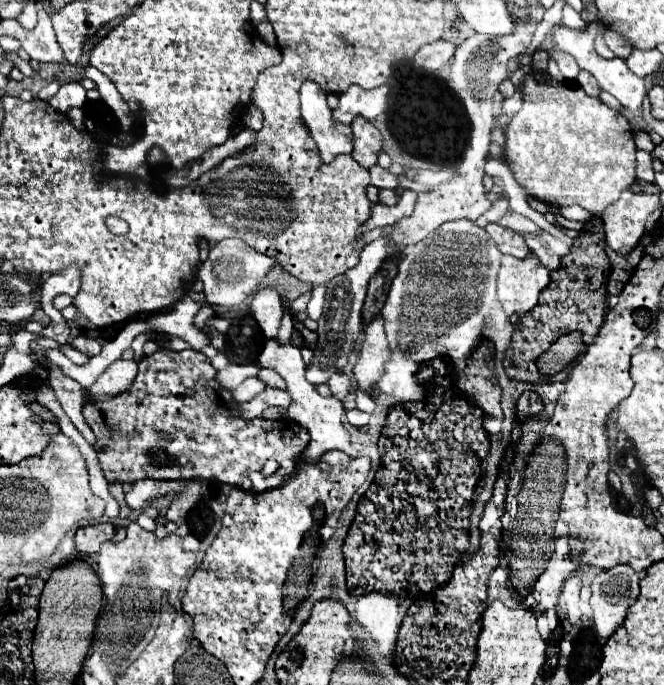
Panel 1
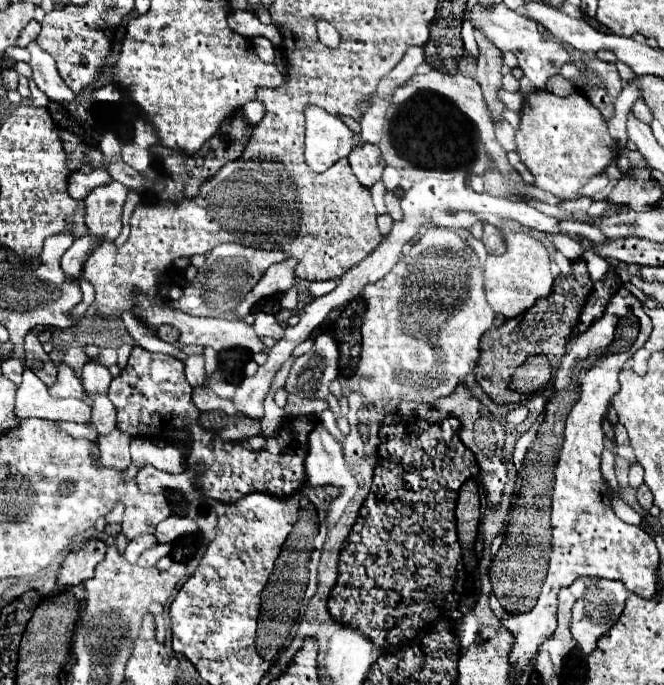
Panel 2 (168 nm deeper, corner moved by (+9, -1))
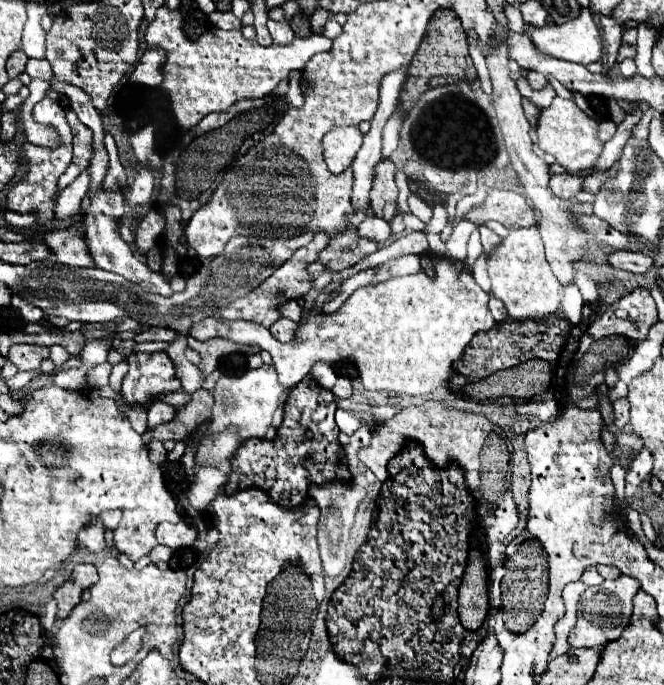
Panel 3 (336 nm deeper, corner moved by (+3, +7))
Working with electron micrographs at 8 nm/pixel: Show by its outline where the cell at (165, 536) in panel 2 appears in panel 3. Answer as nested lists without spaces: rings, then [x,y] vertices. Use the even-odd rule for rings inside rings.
[[[163,522],[157,528],[157,540],[159,540],[159,544],[169,546],[173,550],[189,548],[197,540],[197,530],[185,522],[179,522],[179,524]]]

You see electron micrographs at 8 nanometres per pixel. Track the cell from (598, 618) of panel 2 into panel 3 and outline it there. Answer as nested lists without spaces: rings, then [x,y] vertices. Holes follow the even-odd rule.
[[[621,576],[617,580],[605,580],[601,586],[589,586],[579,600],[577,624],[569,632],[569,644],[573,648],[603,648],[607,642],[617,640],[629,624],[629,618],[633,614],[631,600],[639,588],[641,588],[639,580],[629,576]]]

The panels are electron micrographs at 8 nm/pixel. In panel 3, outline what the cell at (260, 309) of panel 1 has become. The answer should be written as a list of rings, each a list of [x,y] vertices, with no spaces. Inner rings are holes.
[[[281,318],[281,320],[277,320],[277,322],[271,326],[271,334],[273,334],[279,342],[291,342],[291,340],[295,338],[295,334],[297,334],[297,328],[299,328],[297,322],[293,322],[293,320],[289,320],[289,318]]]

